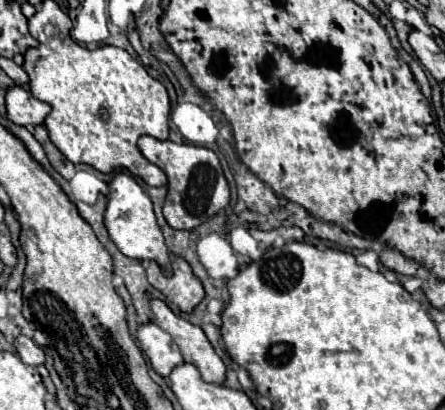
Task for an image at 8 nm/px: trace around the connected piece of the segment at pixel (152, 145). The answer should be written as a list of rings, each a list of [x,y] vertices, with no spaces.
[[[141,136],[139,150],[149,162],[157,164],[167,174],[169,182],[163,216],[169,226],[177,230],[191,230],[229,204],[229,186],[223,176],[219,158],[213,150],[195,144],[175,144],[171,140],[157,140],[153,136]]]

